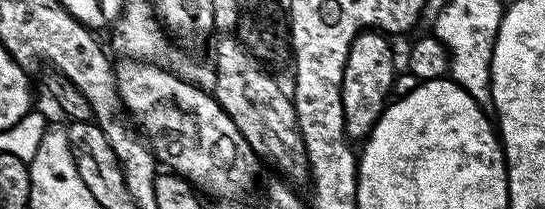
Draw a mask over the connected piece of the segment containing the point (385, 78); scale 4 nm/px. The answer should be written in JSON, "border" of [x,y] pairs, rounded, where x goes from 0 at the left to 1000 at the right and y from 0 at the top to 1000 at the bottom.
{"border":[[[681,139],[655,167],[642,225],[628,373],[628,478],[631,598],[644,670],[670,670],[712,507],[716,411],[723,397],[723,244],[714,201],[706,163]]]}

